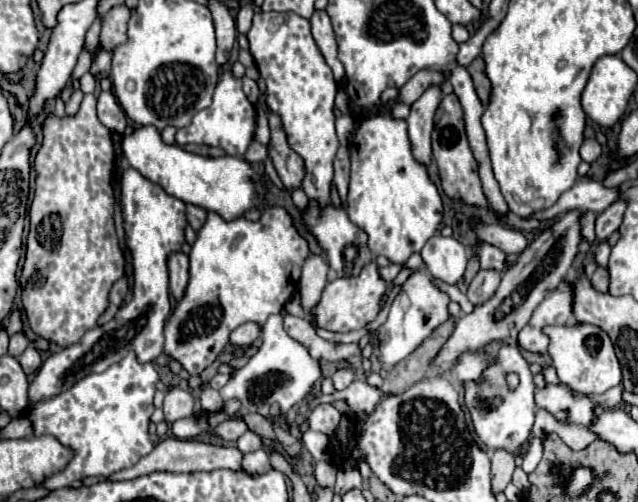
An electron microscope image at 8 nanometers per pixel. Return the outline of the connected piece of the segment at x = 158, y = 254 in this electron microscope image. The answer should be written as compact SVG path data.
M126 168L120 172L120 196L122 196L120 200L124 214L126 244L132 252L132 268L134 268L132 300L126 306L122 306L108 324L88 330L78 344L52 354L42 364L34 382L28 388L30 402L52 398L68 390L76 380L92 372L102 372L114 362L120 362L128 352L134 352L140 362L154 362L162 354L162 344L164 344L162 328L172 310L166 260L168 254L180 250L184 242L186 204L164 192L162 186L150 182L134 168Z

